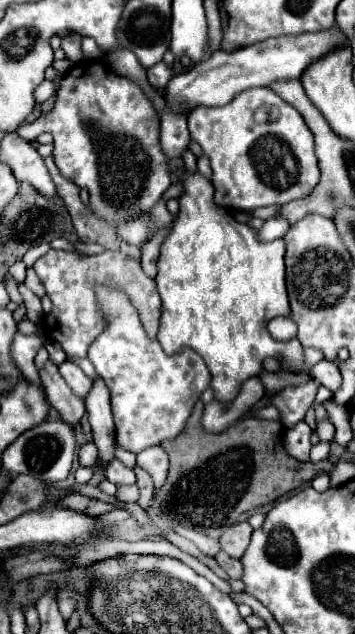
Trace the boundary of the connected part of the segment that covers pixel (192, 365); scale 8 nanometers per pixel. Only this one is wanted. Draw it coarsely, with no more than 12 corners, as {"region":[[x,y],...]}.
{"region":[[122,289],[88,359],[118,445],[178,437],[210,387],[190,347],[166,355]]}

